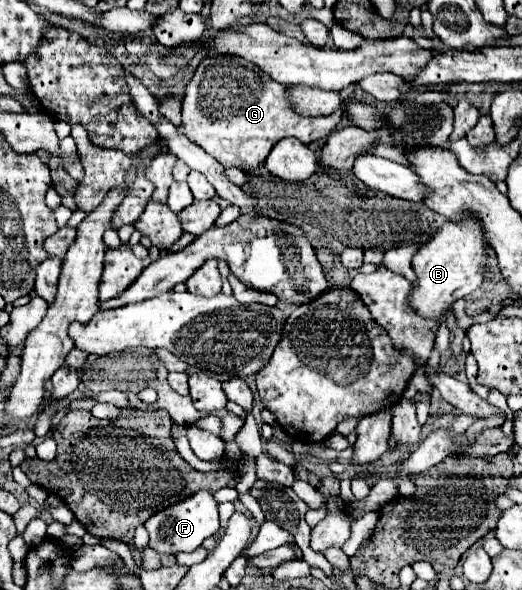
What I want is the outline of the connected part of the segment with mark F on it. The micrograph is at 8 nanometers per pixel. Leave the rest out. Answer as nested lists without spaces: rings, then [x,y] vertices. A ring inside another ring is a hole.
[[[200,490],[188,500],[180,504],[168,506],[146,520],[146,530],[150,534],[150,546],[158,554],[176,554],[176,552],[192,552],[196,550],[206,538],[214,536],[220,530],[220,516],[218,516],[218,502],[214,500],[210,490]]]

